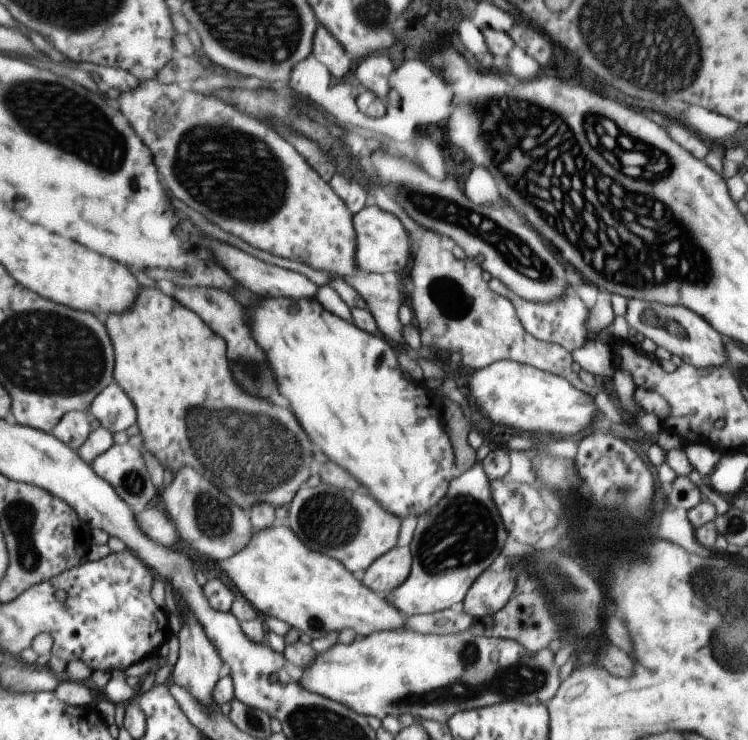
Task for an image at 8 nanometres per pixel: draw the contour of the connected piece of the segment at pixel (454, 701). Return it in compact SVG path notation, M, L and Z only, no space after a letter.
M400 628L390 631L377 631L366 637L357 637L354 642L350 642L350 644L334 644L334 646L328 648L326 652L318 654L317 658L302 670L302 678L300 678L299 686L304 688L304 691L312 692L313 694L324 696L329 700L338 702L345 708L351 709L353 712L359 713L364 717L374 716L382 721L387 716L399 719L400 716L404 716L404 714L410 714L416 721L424 718L441 723L448 723L453 715L461 711L488 707L489 705L496 705L504 703L505 701L519 701L520 703L533 704L552 700L554 694L556 694L556 690L558 690L558 686L560 686L560 678L558 678L558 668L554 666L554 654L548 650L548 647L530 653L514 640L479 636L478 634L472 633L469 629L450 635L438 635L420 634L420 632Z

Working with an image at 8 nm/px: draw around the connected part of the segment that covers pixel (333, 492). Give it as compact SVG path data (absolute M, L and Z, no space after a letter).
M321 483L314 488L304 488L288 508L288 520L294 534L315 552L326 552L328 557L342 562L352 574L367 570L380 556L386 555L396 545L400 520L376 504L372 496L362 490L342 490Z

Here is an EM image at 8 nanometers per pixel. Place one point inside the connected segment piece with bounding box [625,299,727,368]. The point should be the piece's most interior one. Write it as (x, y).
(683, 333)

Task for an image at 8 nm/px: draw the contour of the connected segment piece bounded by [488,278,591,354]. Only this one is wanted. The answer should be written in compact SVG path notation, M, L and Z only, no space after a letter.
M492 278L488 284L494 293L503 295L514 306L522 327L534 339L562 346L570 354L573 350L584 347L588 343L591 331L587 323L591 308L584 304L576 286L567 285L563 293L552 301L526 301L508 289L508 286L498 278Z

